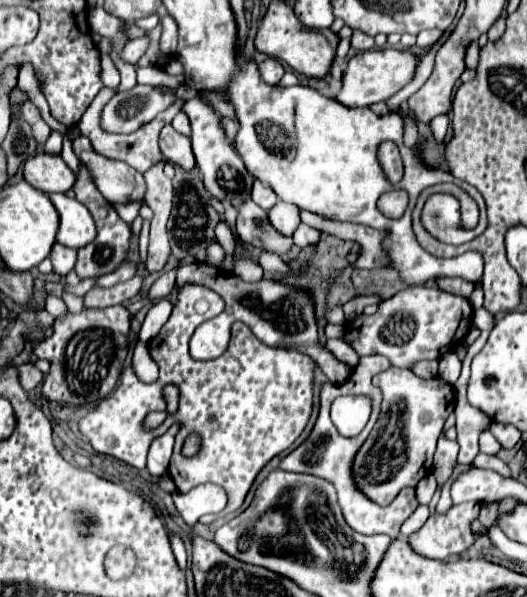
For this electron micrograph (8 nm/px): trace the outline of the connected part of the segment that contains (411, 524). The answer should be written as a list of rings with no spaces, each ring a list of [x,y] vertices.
[[[421,505],[405,523],[403,523],[403,527],[401,527],[401,535],[403,537],[409,537],[413,531],[417,531],[417,529],[421,529],[423,527],[423,523],[429,519],[429,509],[427,509],[427,505]]]

